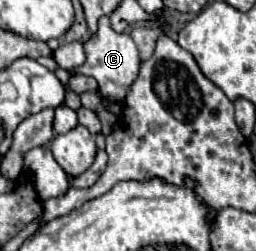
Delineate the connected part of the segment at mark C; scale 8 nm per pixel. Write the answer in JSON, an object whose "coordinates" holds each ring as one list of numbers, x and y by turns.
{"coordinates":[[102,16,98,20,98,30,84,44,84,50,86,50,86,62,82,66,78,66,78,68,72,68,70,74,84,74,84,76,96,78,96,82,102,88,102,94,106,98,122,102,126,98,126,92,128,92,130,84,136,80,138,68,140,68,138,48,132,42,132,38,128,34,114,32,112,26,110,26,108,16]]}

